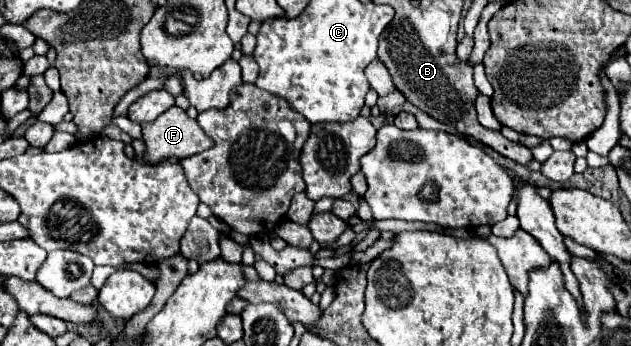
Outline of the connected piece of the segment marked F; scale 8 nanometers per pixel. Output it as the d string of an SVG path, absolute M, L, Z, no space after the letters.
M171 106L157 120L141 124L143 142L147 146L145 158L155 164L163 158L187 158L213 146L213 140L199 128L197 120L189 118L179 106Z

